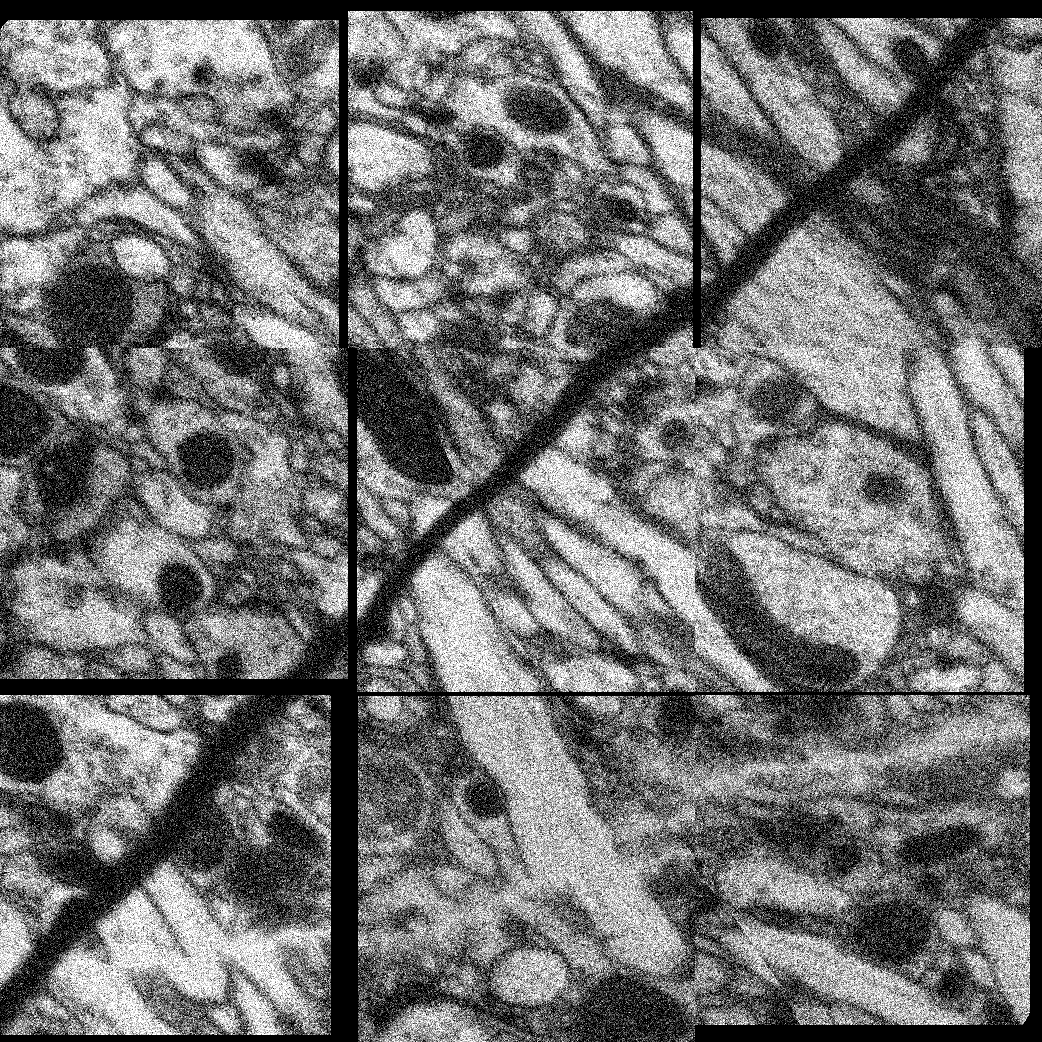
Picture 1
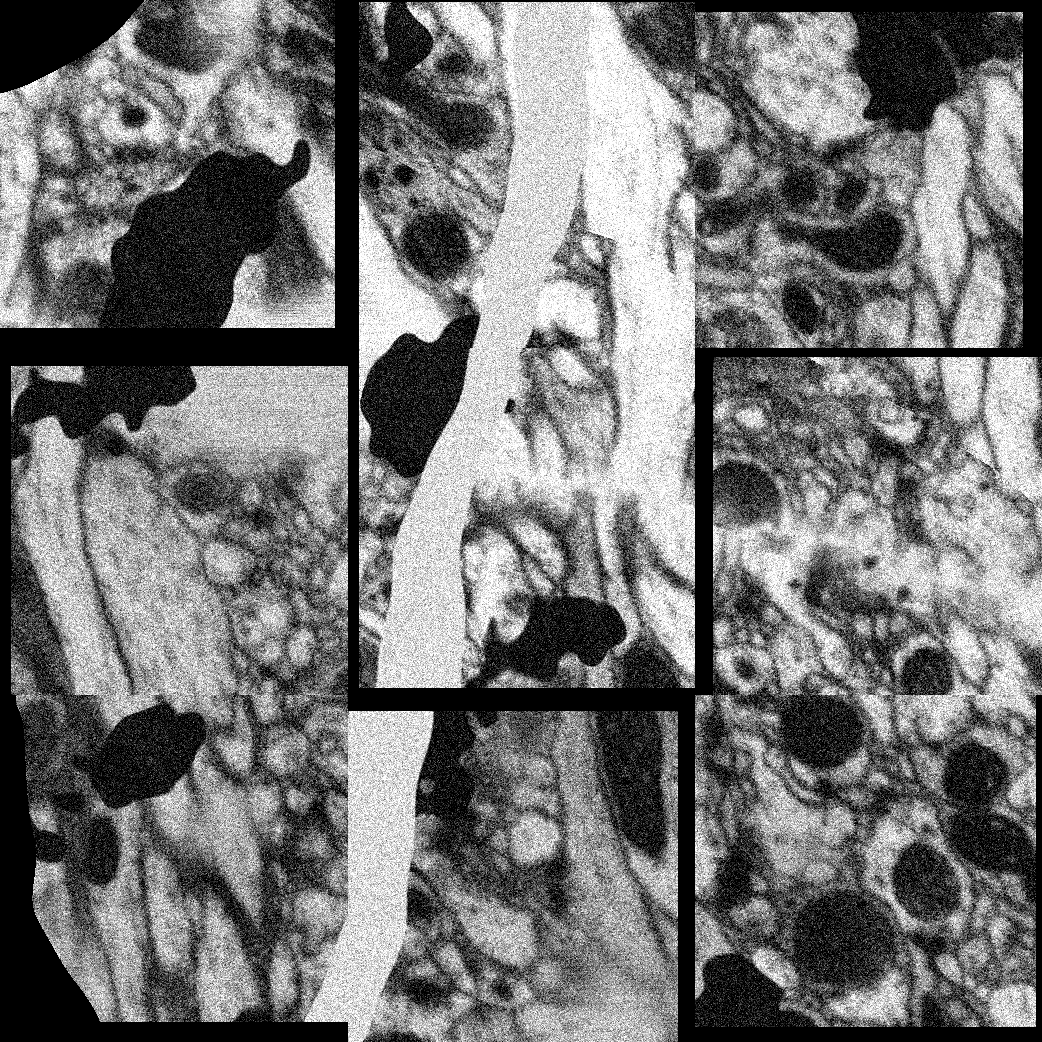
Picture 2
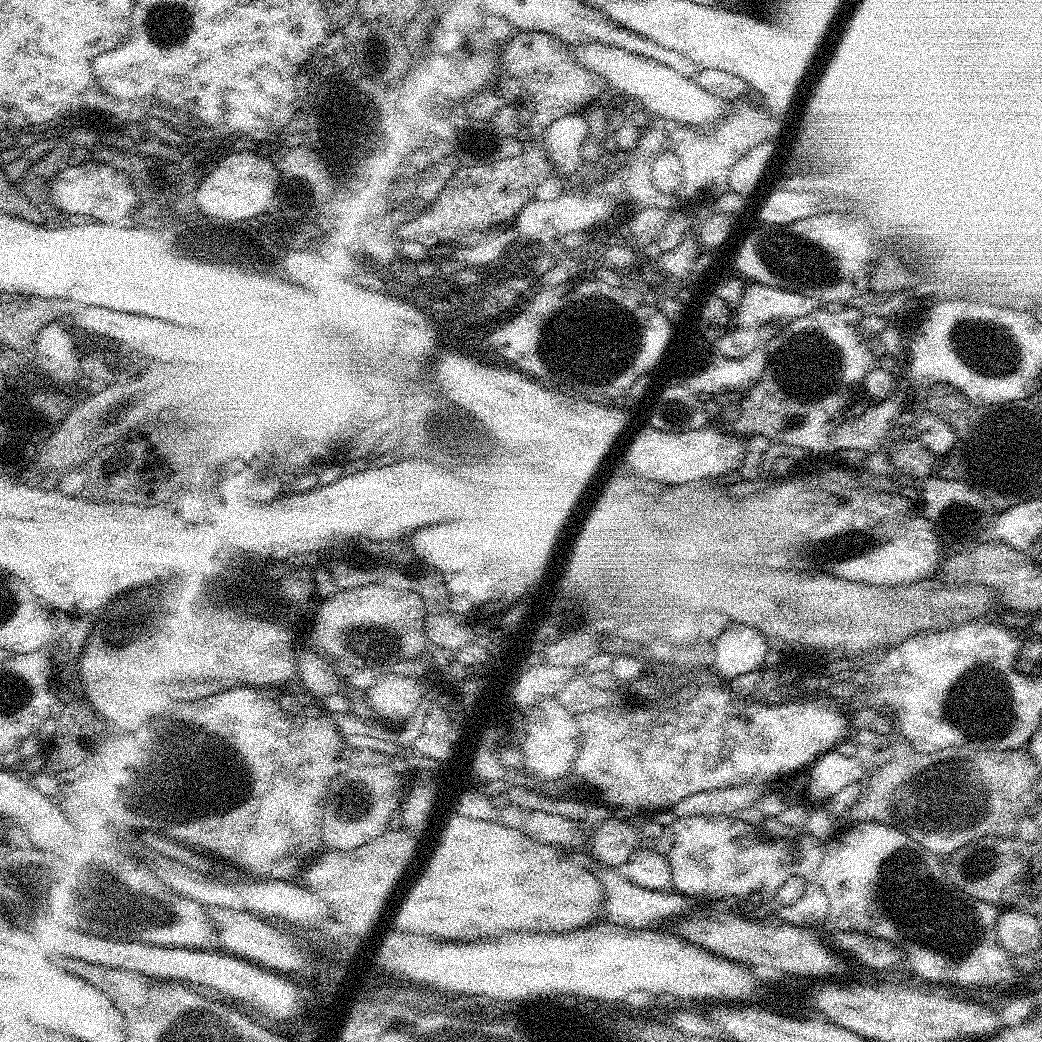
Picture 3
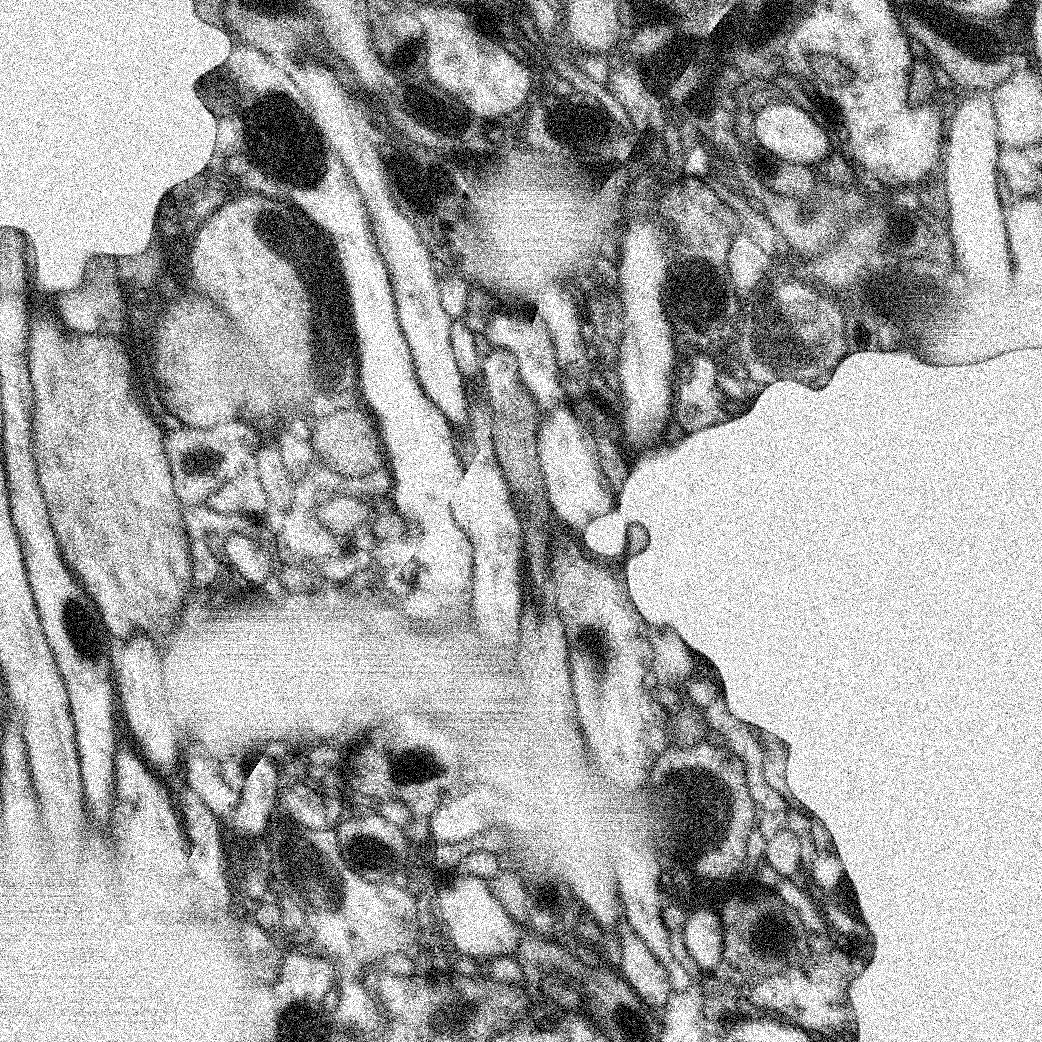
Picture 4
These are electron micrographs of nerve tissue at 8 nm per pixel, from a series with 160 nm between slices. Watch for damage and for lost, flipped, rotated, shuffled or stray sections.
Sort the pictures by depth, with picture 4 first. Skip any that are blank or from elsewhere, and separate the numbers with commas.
4, 1, 2, 3

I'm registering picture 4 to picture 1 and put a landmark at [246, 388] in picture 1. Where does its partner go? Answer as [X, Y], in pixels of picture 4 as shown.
[706, 766]

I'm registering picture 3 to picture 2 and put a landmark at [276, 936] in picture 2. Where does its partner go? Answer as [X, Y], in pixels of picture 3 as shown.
[791, 924]

